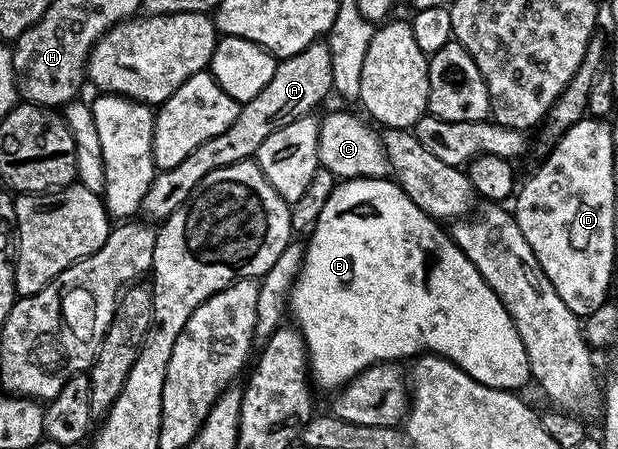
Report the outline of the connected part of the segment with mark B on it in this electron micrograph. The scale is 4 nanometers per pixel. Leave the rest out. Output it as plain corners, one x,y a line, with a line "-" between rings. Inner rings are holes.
392,177
347,178
338,181
331,196
327,196
327,204
323,204
323,212
319,212
317,223
313,225
305,242
305,259
293,285
293,293
289,295
288,304
291,318
294,318
292,321
305,338
305,353
309,355
311,378
316,385
318,382
323,389
333,392
344,386
356,374
363,372
368,366
374,366
377,362
397,362
402,360
401,358
409,357
412,359
426,352
445,358
448,362
454,362
463,372
467,372
467,376
471,376
479,384
496,390
517,392
525,381
527,383
530,381
527,352
523,348
523,340
519,340
519,332
507,308
503,308
499,296
495,296
495,292
485,283
483,276
479,276
475,264
471,264
471,260
463,256
463,252
453,242
452,233
441,226
444,225
427,212
423,212
419,204
415,204
415,200
411,200
411,196
407,196
407,192
403,192
403,188
398,186

